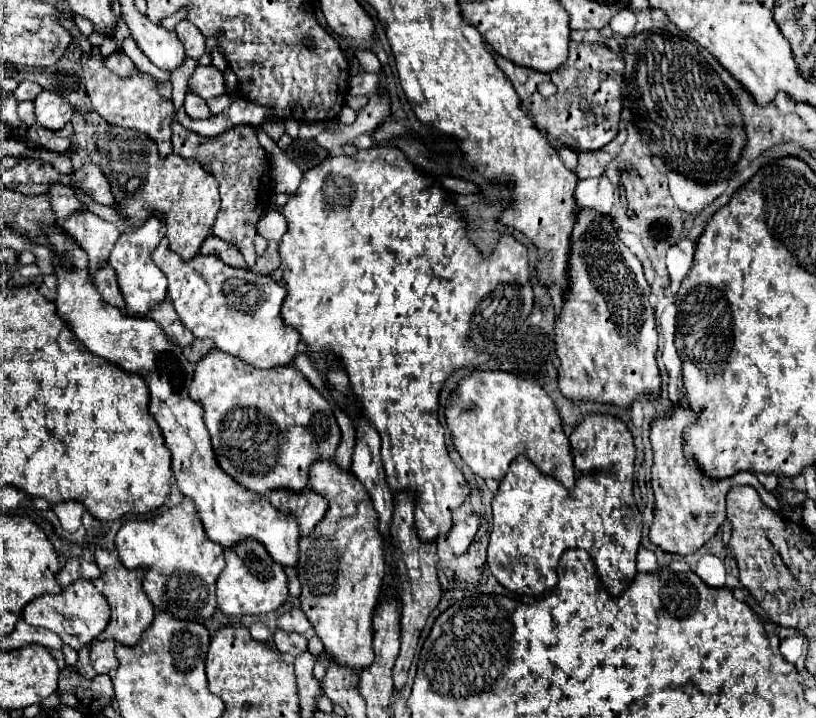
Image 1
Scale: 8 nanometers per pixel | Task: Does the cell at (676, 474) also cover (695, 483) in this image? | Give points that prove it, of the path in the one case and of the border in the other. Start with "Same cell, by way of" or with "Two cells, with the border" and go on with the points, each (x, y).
Same cell, by way of (689, 479)

